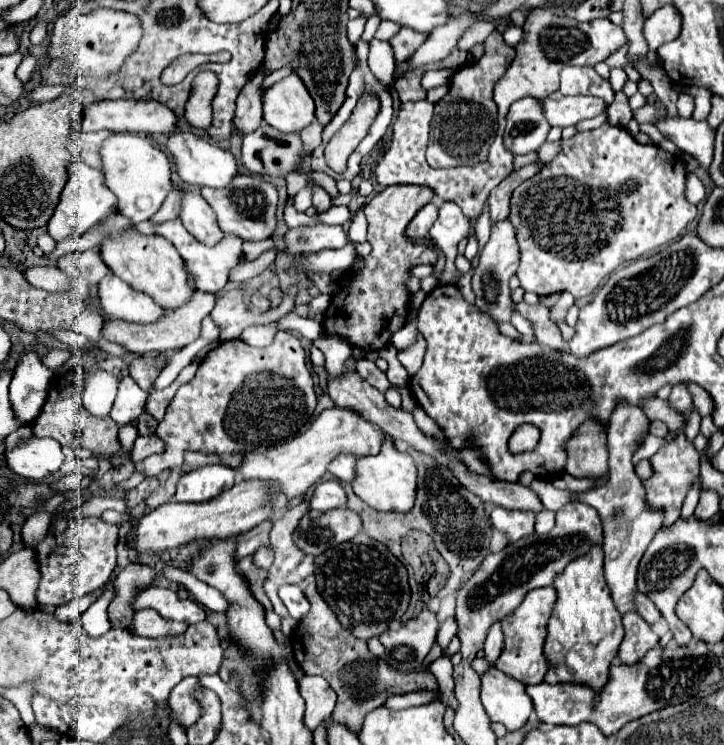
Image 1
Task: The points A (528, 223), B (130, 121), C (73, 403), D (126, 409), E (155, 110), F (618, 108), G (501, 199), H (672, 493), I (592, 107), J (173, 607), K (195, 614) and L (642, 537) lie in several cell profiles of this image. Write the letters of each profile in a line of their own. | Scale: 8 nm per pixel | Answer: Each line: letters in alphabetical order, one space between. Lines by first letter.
A
B E
C
D
F
G
H
I
J K
L

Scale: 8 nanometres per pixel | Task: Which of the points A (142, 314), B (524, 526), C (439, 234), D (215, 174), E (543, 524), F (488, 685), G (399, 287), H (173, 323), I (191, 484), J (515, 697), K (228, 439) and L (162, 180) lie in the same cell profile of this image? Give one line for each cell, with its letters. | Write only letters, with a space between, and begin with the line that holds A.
A
B
C
D
E
F J
G
H
I
K
L

